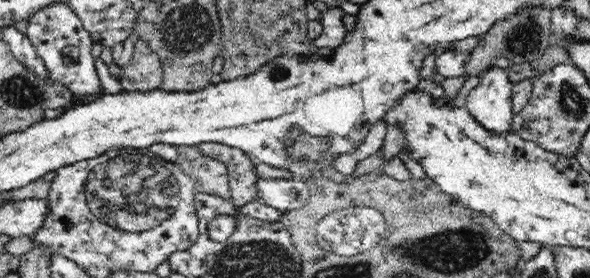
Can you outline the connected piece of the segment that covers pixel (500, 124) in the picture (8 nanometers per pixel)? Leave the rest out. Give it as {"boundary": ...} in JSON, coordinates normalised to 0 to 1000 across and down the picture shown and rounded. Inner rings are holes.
{"boundary":[[[832,237],[814,273],[810,306],[797,327],[788,381],[802,410],[802,421],[807,421],[807,432],[822,453],[822,464],[832,464],[844,478],[864,471],[868,421],[863,349],[866,349],[868,306],[859,248]]]}

